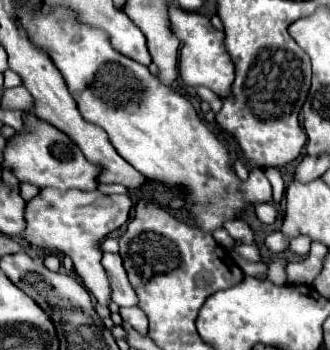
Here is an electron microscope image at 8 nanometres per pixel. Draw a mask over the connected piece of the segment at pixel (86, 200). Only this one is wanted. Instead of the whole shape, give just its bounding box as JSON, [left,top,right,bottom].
[21,187,131,305]

